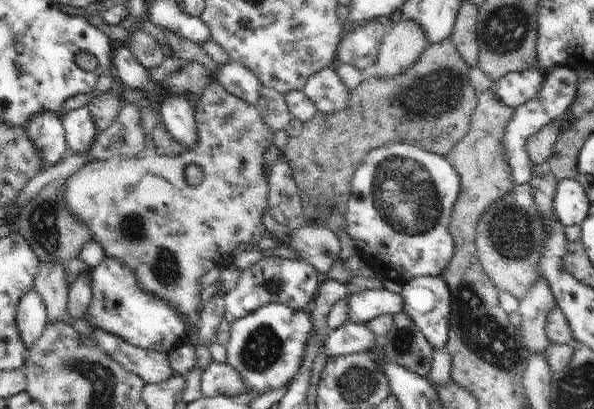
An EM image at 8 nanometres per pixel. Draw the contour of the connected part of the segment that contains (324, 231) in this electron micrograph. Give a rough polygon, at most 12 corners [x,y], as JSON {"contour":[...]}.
{"contour":[[325,226],[294,229],[288,241],[266,233],[260,250],[285,243],[323,275],[340,259],[339,238]]}

